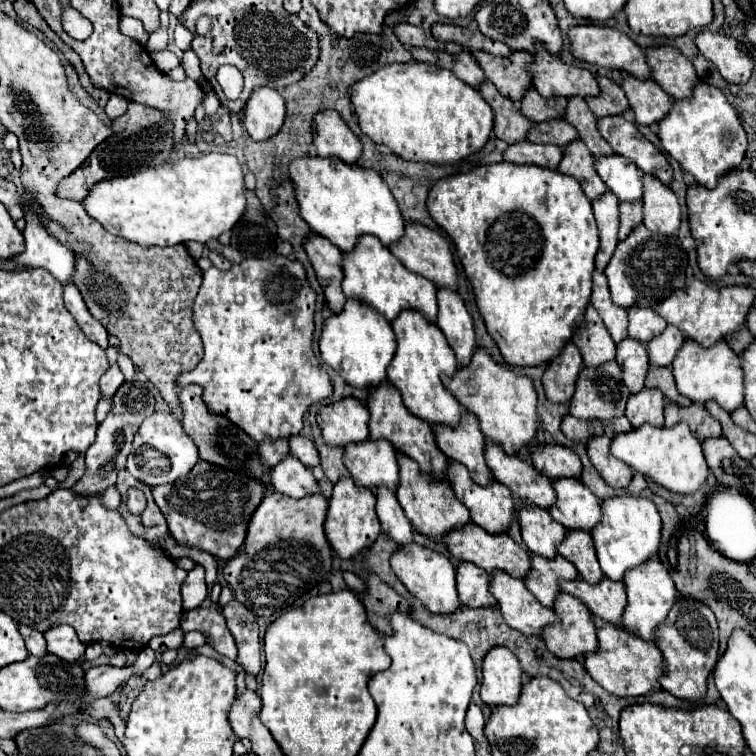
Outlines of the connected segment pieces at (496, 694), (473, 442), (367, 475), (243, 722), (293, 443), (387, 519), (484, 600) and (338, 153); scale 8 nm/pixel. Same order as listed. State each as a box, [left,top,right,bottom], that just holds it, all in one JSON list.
[[480,649,522,705],[434,413,492,485],[344,439,398,491],[228,689,262,739],[290,435,320,467],[376,489,414,547],[456,563,496,607],[314,111,362,165]]

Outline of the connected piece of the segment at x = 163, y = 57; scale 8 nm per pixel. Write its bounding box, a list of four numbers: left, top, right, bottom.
[156,51,180,71]

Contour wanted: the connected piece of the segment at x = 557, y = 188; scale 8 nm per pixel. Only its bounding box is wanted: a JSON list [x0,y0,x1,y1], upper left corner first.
[426,161,600,367]

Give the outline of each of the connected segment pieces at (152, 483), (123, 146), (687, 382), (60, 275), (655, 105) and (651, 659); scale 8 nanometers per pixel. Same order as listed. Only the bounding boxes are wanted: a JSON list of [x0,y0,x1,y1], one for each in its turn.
[[126,411,198,487],[56,103,174,201],[672,341,744,413],[8,221,76,285],[622,75,674,125],[584,621,664,697]]

